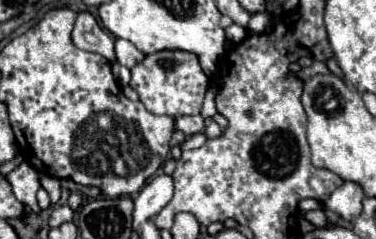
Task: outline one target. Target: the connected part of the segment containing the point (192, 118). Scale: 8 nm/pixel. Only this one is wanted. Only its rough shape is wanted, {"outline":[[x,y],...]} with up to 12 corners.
{"outline":[[182,115],[176,129],[186,135],[204,131],[202,115]]}

